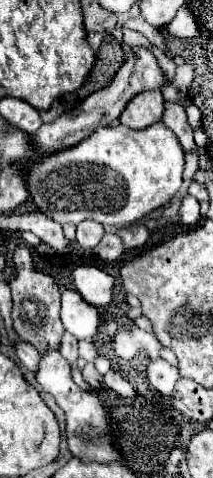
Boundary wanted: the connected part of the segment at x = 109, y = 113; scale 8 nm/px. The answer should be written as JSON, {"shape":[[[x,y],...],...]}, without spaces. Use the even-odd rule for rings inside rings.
{"shape":[[[135,47],[125,55],[123,65],[117,69],[115,79],[91,93],[85,101],[81,101],[77,107],[73,107],[71,111],[65,111],[61,117],[57,117],[53,123],[45,123],[39,127],[39,131],[33,135],[33,145],[43,151],[43,153],[51,153],[51,151],[59,151],[63,147],[73,147],[75,143],[79,143],[81,139],[85,139],[87,135],[91,135],[95,129],[99,127],[107,127],[113,121],[117,121],[123,113],[123,109],[127,107],[127,103],[143,93],[143,91],[155,91],[155,89],[163,89],[165,85],[169,85],[169,79],[165,77],[165,73],[161,71],[155,55],[151,53],[149,47]]]}

